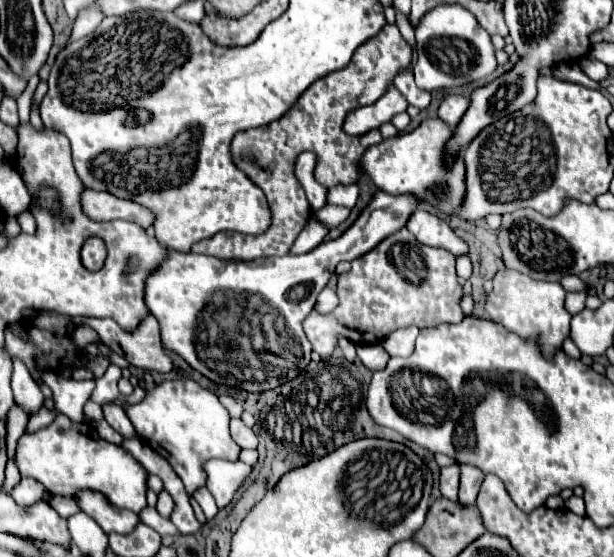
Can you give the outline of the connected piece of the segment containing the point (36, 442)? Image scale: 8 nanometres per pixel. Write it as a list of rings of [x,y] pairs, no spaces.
[[[58,414],[48,428],[24,434],[18,440],[16,462],[22,476],[42,482],[50,494],[74,496],[76,490],[86,488],[102,492],[114,506],[136,514],[146,506],[148,472],[144,466],[122,446],[114,446],[100,436],[98,440],[88,438],[88,434],[82,432],[82,424],[74,424],[64,414]]]

